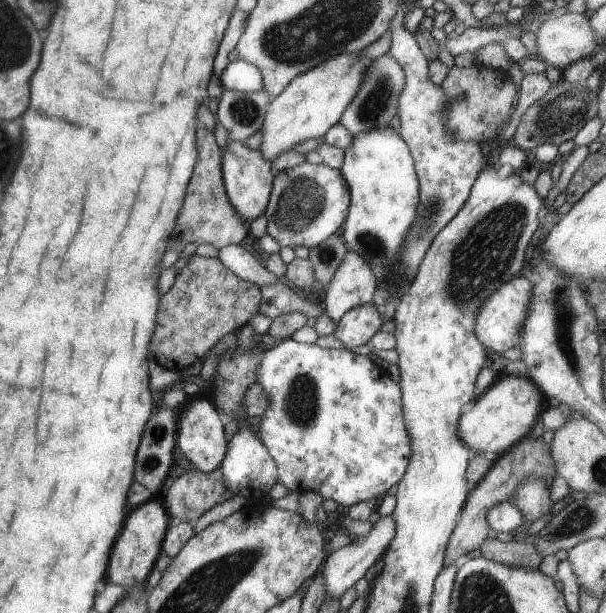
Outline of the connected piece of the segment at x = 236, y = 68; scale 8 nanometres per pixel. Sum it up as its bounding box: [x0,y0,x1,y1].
[220,61,264,93]

